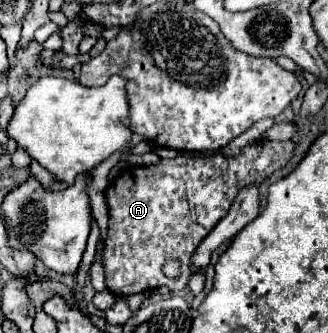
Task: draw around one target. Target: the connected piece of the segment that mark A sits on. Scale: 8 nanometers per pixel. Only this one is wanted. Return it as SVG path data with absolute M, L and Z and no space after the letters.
M261 139L243 149L243 153L235 159L225 159L223 155L211 157L177 157L177 159L161 159L149 167L125 169L113 185L107 189L107 207L109 207L109 235L107 247L103 255L105 263L105 283L107 289L117 297L127 297L133 293L151 291L155 287L169 287L171 291L187 287L189 277L171 279L163 273L163 265L171 259L181 263L181 275L189 271L189 257L199 245L199 241L227 215L231 203L243 187L255 185L267 179L273 171L287 165L293 157L295 143L293 141L267 141Z

